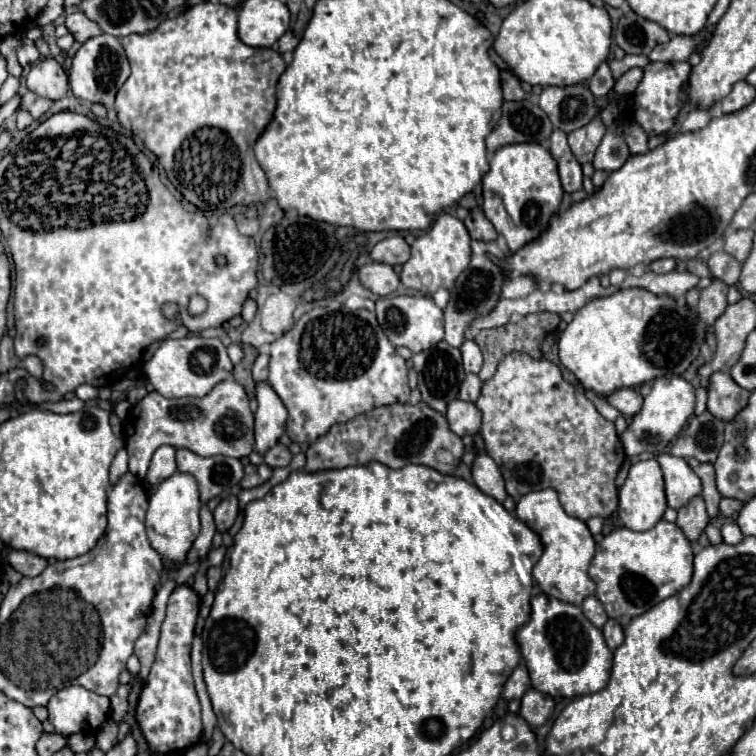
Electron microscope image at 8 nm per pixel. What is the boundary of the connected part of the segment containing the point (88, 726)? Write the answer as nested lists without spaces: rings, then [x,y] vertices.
[[[70,685],[60,689],[46,705],[48,721],[54,725],[56,733],[98,733],[98,727],[108,719],[110,699],[96,695],[84,687]]]

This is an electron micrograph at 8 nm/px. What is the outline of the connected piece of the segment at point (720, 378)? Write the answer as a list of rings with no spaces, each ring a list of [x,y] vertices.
[[[716,371],[708,383],[708,411],[724,421],[730,421],[748,401],[750,391],[744,391],[726,371]]]

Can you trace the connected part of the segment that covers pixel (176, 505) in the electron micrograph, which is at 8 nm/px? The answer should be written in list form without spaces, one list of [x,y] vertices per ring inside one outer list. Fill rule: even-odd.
[[[176,471],[168,479],[164,479],[156,493],[150,497],[150,507],[146,515],[146,533],[152,547],[164,557],[166,563],[184,563],[188,549],[200,533],[200,489],[196,487],[196,479],[192,475],[184,475]]]

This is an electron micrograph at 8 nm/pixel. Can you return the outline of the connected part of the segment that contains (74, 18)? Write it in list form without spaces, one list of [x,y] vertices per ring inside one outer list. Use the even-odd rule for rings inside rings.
[[[82,11],[72,13],[72,15],[66,15],[64,25],[66,25],[68,31],[74,35],[74,39],[80,41],[80,43],[84,43],[86,39],[90,39],[90,37],[102,33],[100,27],[98,27],[94,21],[90,21]]]

